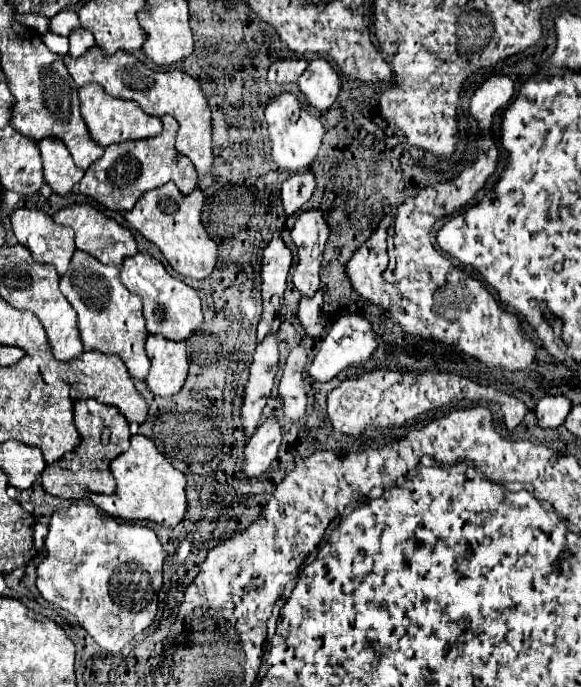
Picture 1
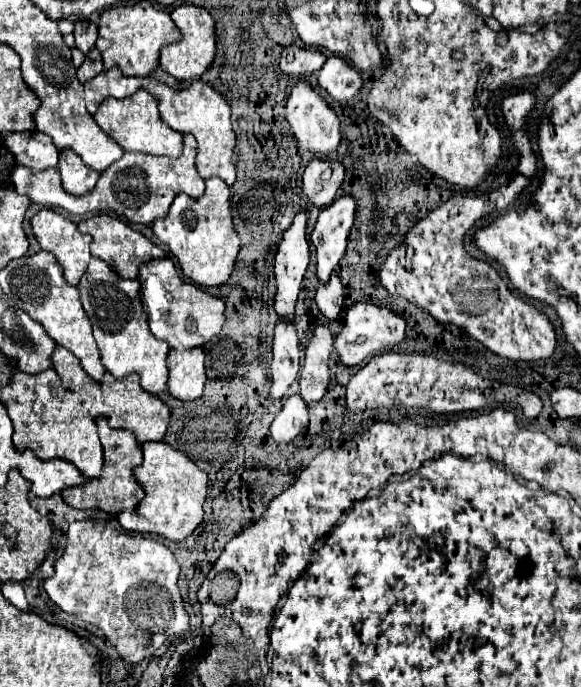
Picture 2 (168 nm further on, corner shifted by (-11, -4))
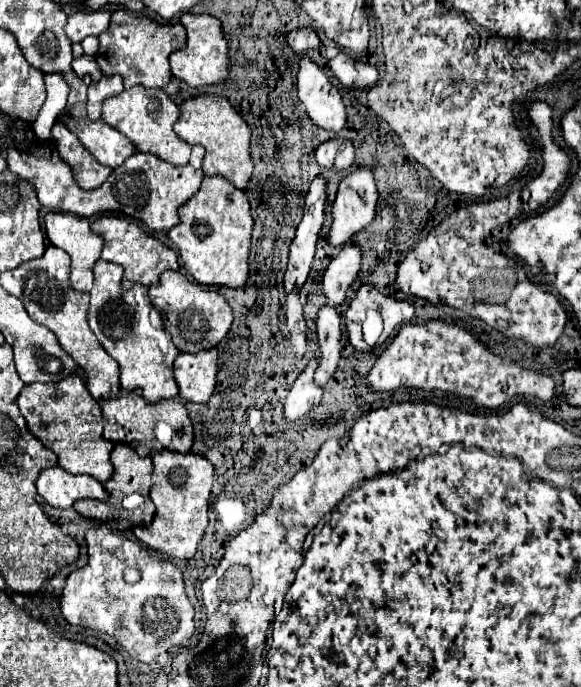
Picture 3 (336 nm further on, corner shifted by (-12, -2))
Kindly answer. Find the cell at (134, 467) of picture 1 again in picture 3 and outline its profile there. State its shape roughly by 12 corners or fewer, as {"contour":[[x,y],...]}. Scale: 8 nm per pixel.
{"contour":[[152,454],[156,516],[132,532],[180,560],[208,524],[212,464]]}

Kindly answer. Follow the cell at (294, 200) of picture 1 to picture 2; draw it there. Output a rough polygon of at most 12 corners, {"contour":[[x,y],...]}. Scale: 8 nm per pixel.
{"contour":[[313,160],[303,194],[329,206],[343,182],[339,160]]}

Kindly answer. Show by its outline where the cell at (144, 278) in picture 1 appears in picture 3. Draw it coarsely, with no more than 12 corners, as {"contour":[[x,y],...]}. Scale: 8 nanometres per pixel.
{"contour":[[164,272],[150,288],[182,352],[214,348],[234,320],[222,294]]}

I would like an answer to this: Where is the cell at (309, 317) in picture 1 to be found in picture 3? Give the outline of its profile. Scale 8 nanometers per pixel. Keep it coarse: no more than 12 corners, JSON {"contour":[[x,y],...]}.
{"contour":[[344,246],[324,272],[322,288],[332,306],[360,272],[362,252]]}

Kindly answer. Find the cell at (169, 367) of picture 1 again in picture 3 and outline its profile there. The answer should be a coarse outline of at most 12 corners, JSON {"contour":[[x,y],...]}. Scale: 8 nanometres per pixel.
{"contour":[[218,350],[180,354],[180,398],[206,404],[216,388]]}

